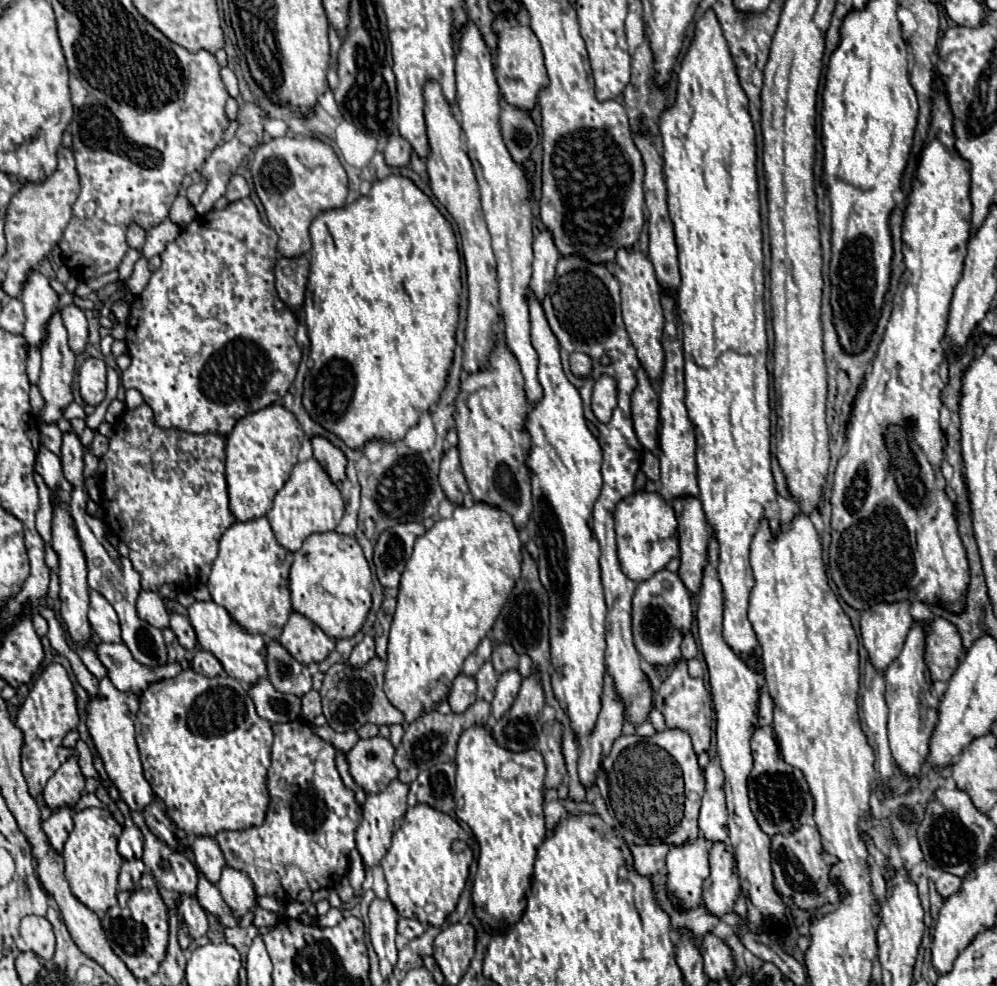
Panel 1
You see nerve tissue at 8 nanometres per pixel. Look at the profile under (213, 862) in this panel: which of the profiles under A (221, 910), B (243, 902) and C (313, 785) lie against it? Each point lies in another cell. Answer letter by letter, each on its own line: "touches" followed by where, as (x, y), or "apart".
A: touches (205, 876)
B: touches (219, 874)
C: touches (220, 850)

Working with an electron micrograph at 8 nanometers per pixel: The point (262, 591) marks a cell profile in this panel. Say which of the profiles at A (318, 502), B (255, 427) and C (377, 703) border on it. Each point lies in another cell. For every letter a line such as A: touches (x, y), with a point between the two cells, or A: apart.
A: touches (274, 534)
B: touches (250, 519)
C: apart

